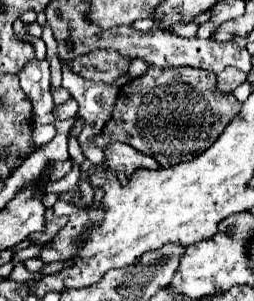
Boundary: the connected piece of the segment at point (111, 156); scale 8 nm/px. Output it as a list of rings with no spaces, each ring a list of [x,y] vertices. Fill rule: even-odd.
[[[114,142],[114,144],[106,146],[104,156],[106,156],[106,164],[110,170],[124,172],[126,176],[130,176],[138,168],[148,168],[148,170],[160,168],[160,164],[154,158],[150,158],[150,156],[134,150],[132,146],[122,144],[122,142]]]

